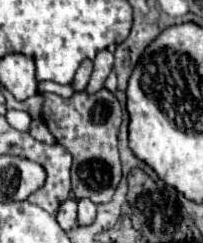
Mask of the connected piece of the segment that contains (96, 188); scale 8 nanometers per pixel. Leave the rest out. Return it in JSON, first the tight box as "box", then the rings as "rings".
{"box":[42,88,122,204],"rings":[[[102,88],[96,94],[74,92],[72,98],[62,98],[56,94],[44,94],[46,102],[42,116],[58,144],[66,146],[72,154],[72,192],[76,198],[88,198],[94,204],[110,202],[114,190],[122,178],[120,158],[118,158],[118,128],[122,122],[120,102],[112,92]]]}

